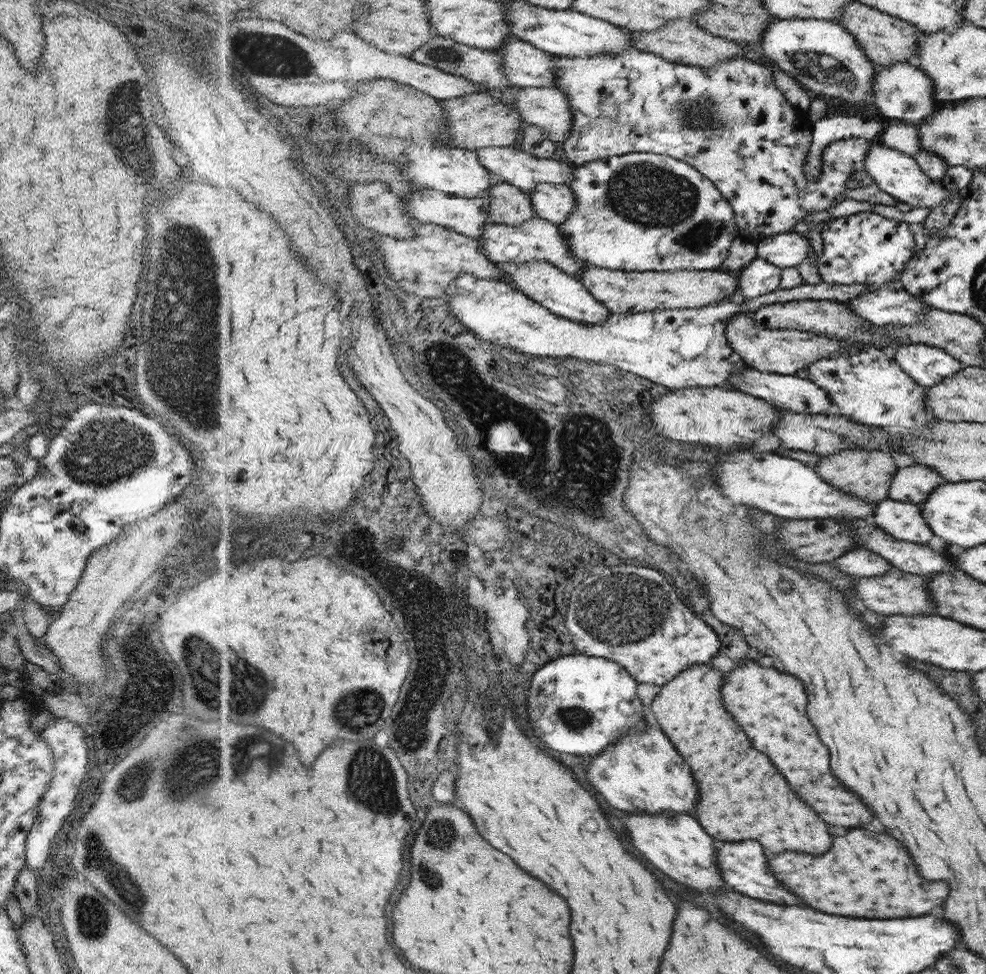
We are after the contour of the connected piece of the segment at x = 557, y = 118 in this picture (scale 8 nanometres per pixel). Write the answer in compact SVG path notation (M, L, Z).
M520 87L514 89L514 104L527 125L540 126L552 141L568 138L575 124L575 110L566 92L552 87Z

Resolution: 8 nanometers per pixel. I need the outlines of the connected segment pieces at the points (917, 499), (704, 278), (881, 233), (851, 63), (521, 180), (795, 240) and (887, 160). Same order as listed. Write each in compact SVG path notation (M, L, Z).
M912 464L899 468L894 480L891 481L888 498L918 505L926 501L926 497L935 488L945 484L946 481L943 479L936 470L924 464Z
M588 266L587 270L584 270L584 274L576 277L586 286L586 290L588 290L598 302L602 302L612 313L640 313L664 309L700 308L706 305L720 303L720 301L724 301L724 299L729 300L733 292L740 288L738 273L721 269L714 271L680 270L670 272L626 272L623 270Z
M873 211L831 220L820 227L820 234L824 247L815 264L820 278L828 284L866 285L867 291L900 278L900 271L907 270L916 246L914 236L908 232L908 223L888 220Z
M787 18L772 19L768 23L768 27L762 33L762 41L758 43L762 56L772 60L774 64L778 64L778 68L791 78L795 79L800 86L812 90L815 94L824 94L824 96L832 96L832 98L840 98L847 105L854 105L858 108L858 113L879 116L879 108L875 102L875 93L872 87L875 86L876 64L864 52L863 45L856 40L856 36L852 32L848 32L848 28L844 28L842 24L836 24L835 21Z
M492 145L476 149L475 152L478 154L478 160L486 166L487 170L490 170L490 174L498 181L512 184L512 186L518 186L518 188L524 189L527 192L534 189L536 184L548 183L564 185L570 184L570 181L574 179L574 176L572 176L572 167L574 167L574 165L572 163L557 161L551 158L536 158L536 156L518 150L513 145L505 147Z
M793 230L765 237L756 245L756 258L762 258L780 269L796 268L809 256L812 247L810 238Z
M880 143L872 145L872 150L868 151L866 174L890 196L900 202L911 204L914 208L923 206L932 210L934 207L940 207L940 203L948 203L948 199L958 194L958 191L947 190L944 184L940 184L939 179L929 178L915 157Z

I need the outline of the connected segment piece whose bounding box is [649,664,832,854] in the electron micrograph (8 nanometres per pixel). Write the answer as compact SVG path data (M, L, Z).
M700 664L696 668L688 667L675 676L676 680L672 679L662 686L649 707L657 725L663 729L672 744L676 744L680 752L684 752L684 760L692 764L692 772L696 772L696 778L702 780L700 804L696 804L696 820L700 820L700 824L708 828L708 836L716 836L716 840L756 840L758 844L764 844L764 848L768 848L768 854L780 854L784 850L812 854L828 852L828 848L832 846L832 836L828 834L828 830L832 828L818 818L814 808L810 810L792 794L784 776L778 774L778 770L762 752L752 748L746 734L724 710L720 700L722 676L722 672L706 664Z

